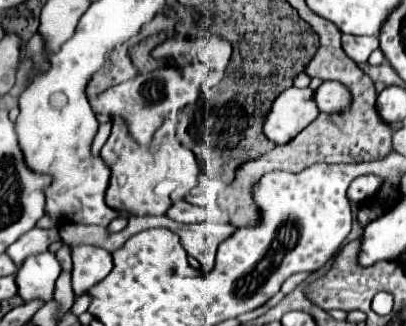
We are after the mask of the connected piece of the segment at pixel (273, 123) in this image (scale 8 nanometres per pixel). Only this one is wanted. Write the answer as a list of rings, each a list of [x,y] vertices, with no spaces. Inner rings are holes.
[[[289,87],[275,99],[267,113],[263,131],[277,145],[283,145],[297,137],[317,115],[319,107],[315,103],[315,91],[311,87]]]

